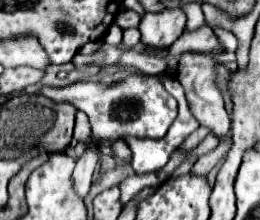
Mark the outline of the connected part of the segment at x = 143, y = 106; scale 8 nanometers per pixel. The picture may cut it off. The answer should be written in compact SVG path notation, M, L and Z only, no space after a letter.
M150 76L148 80L128 80L128 84L120 84L120 88L100 88L96 82L78 82L66 88L54 88L54 86L42 86L42 96L52 98L54 102L70 102L76 110L86 112L92 124L92 140L88 142L88 152L76 162L74 174L72 174L72 186L74 194L84 200L90 190L86 190L86 176L90 178L94 172L94 166L98 164L98 144L104 138L120 138L124 132L138 138L162 138L172 122L178 116L178 106L172 96L162 88L160 80L156 76Z

